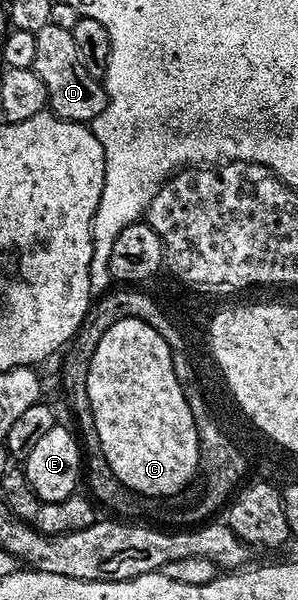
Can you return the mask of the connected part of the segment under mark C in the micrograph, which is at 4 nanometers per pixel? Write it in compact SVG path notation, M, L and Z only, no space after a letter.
M127 318L106 328L88 365L86 392L90 392L94 428L102 444L106 464L110 464L114 476L127 490L145 499L168 500L195 478L200 468L200 433L196 431L196 421L175 374L171 349L150 324L137 318Z

